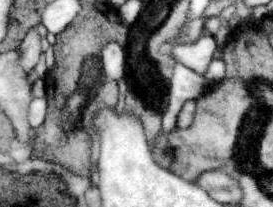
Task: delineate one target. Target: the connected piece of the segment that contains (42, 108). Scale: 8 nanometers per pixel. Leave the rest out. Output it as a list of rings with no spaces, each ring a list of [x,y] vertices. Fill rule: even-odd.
[[[33,98],[31,106],[29,106],[31,128],[39,128],[45,120],[45,114],[47,114],[47,100],[45,98]]]

